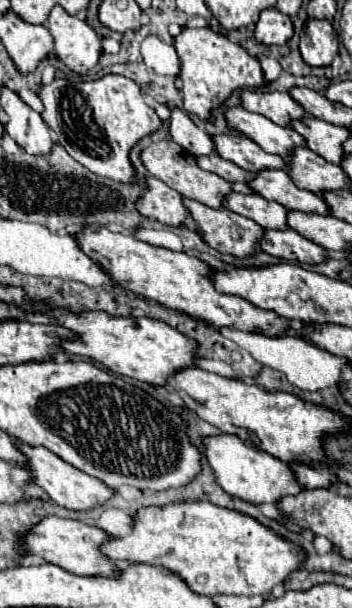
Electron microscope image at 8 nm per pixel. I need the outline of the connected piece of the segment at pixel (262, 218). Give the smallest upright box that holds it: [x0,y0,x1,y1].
[224,192,288,230]

